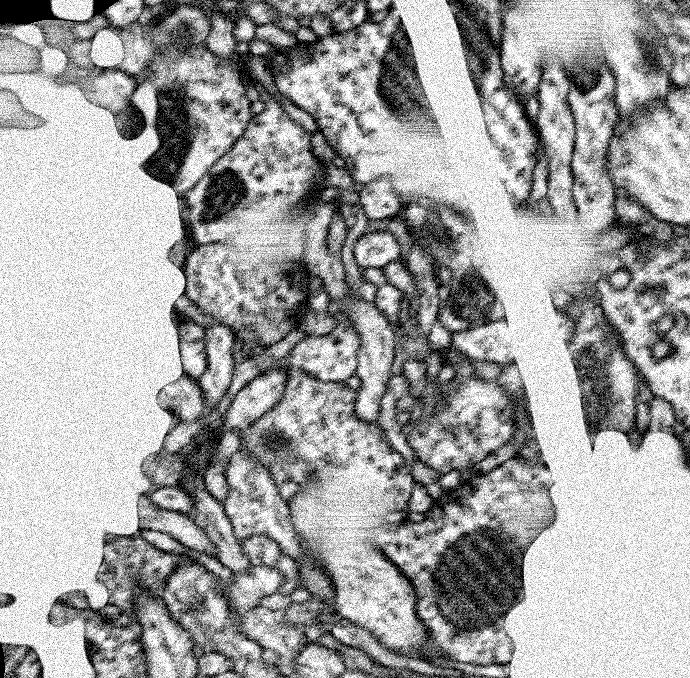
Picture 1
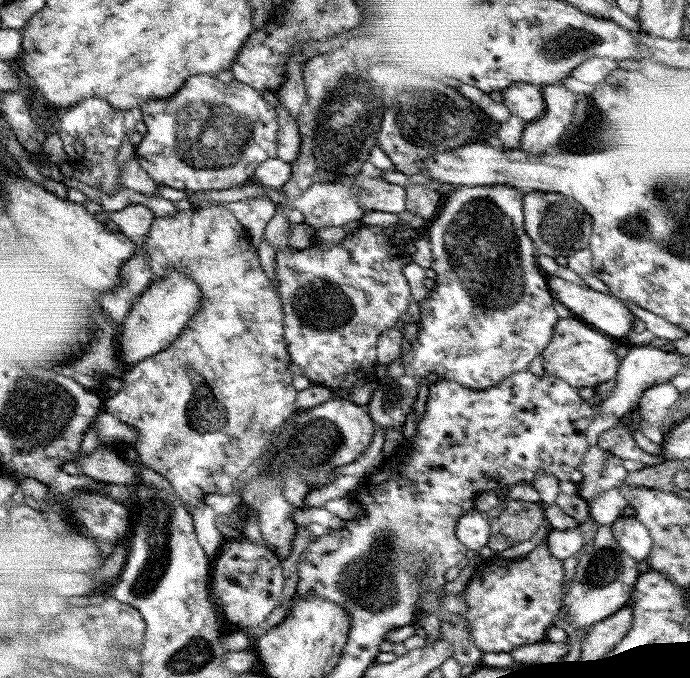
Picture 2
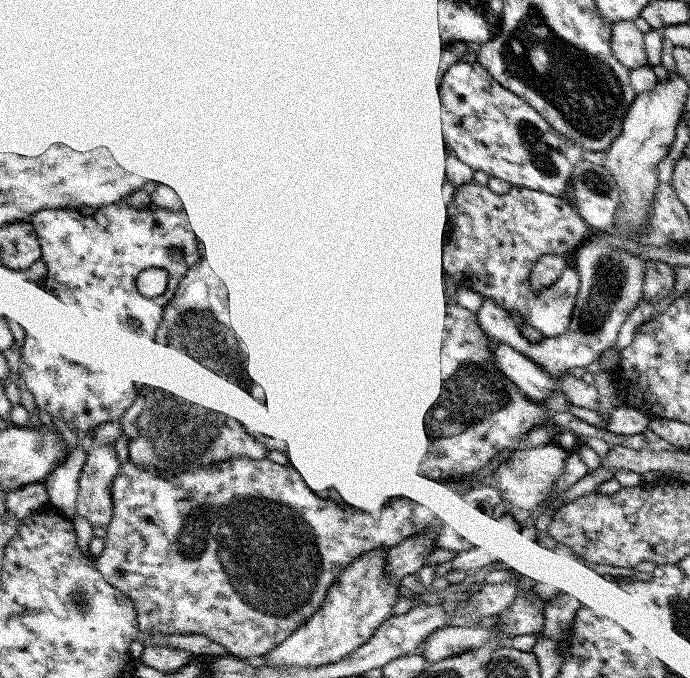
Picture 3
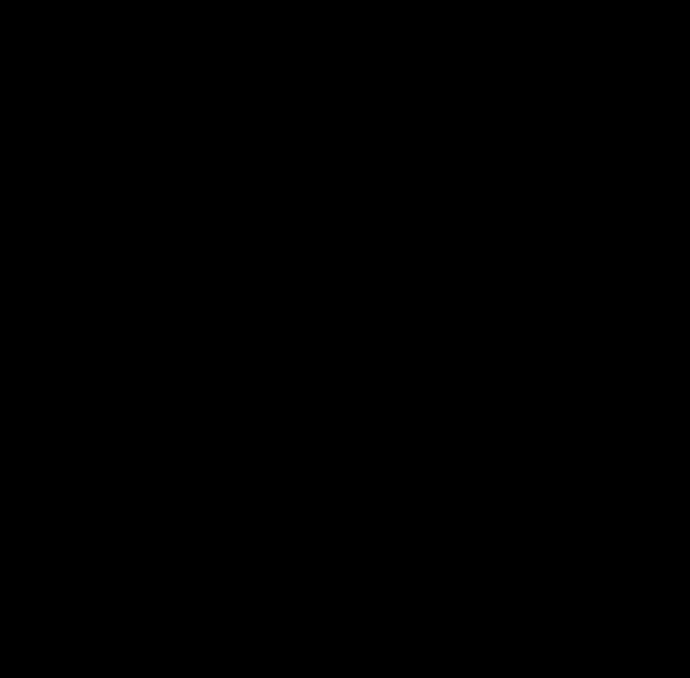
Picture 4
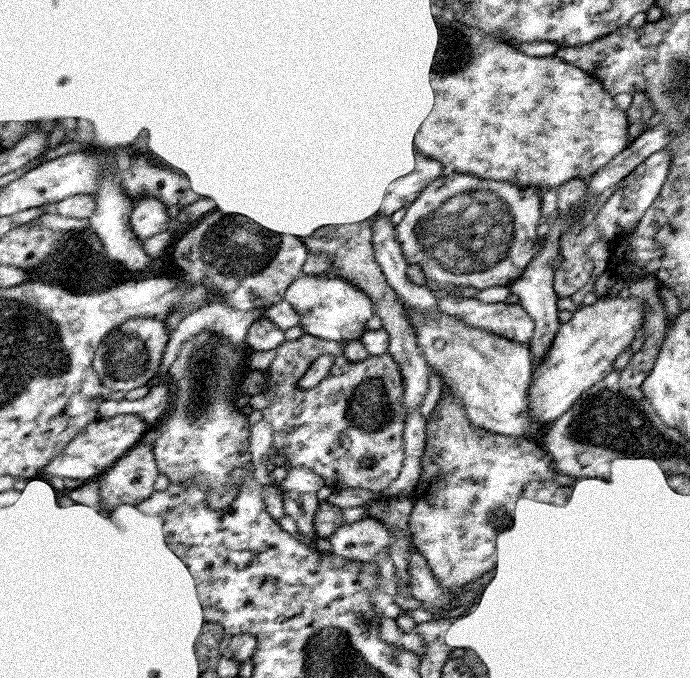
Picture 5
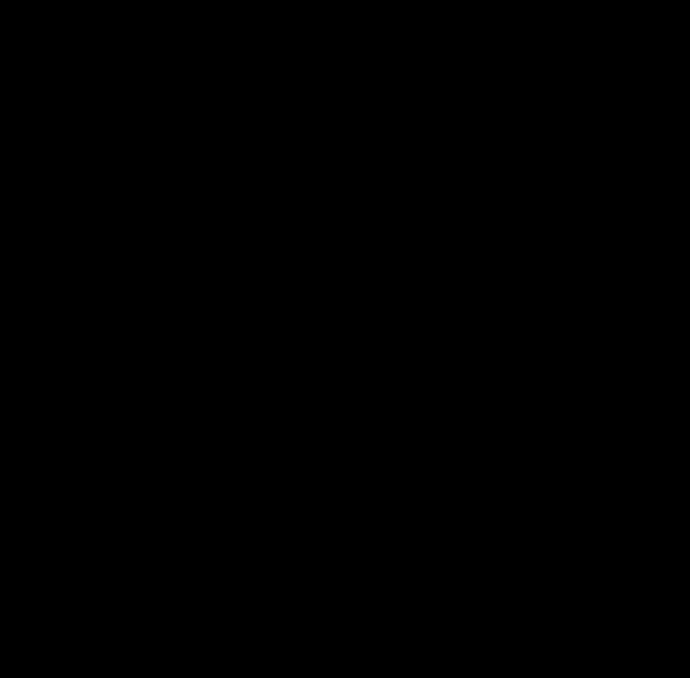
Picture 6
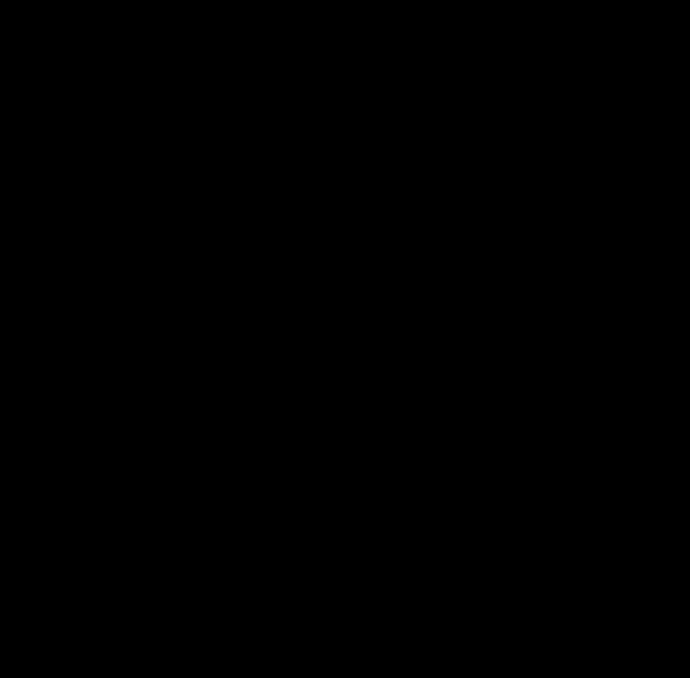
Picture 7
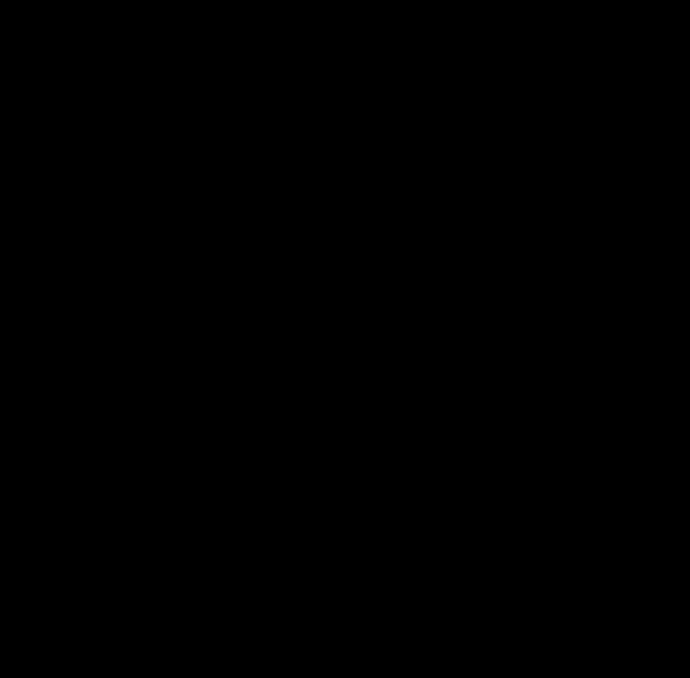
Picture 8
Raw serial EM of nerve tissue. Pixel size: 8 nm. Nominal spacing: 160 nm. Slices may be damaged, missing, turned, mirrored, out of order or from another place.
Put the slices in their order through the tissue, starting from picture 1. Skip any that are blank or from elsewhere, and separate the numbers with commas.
1, 3, 2, 5

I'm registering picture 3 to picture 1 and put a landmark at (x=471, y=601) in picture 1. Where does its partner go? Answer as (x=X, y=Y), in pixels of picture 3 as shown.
(x=278, y=586)

